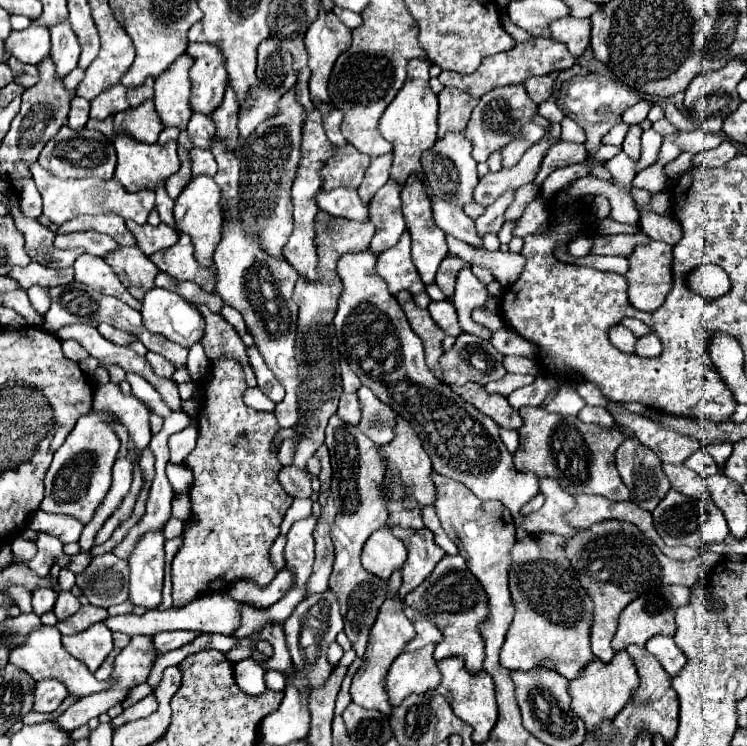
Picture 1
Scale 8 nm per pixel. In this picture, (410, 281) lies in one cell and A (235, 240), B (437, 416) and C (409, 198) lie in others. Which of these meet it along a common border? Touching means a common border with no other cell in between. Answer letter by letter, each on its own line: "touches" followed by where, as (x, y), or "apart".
A: apart
B: touches (382, 278)
C: touches (411, 258)

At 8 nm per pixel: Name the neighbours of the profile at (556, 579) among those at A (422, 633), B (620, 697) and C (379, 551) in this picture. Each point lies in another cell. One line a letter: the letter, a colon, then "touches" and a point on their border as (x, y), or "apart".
A: apart
B: touches (582, 669)
C: apart

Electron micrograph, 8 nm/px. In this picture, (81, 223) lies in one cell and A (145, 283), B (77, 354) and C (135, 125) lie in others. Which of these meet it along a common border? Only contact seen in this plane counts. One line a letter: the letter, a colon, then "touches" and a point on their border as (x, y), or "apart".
A: touches (127, 245)
B: apart
C: apart

